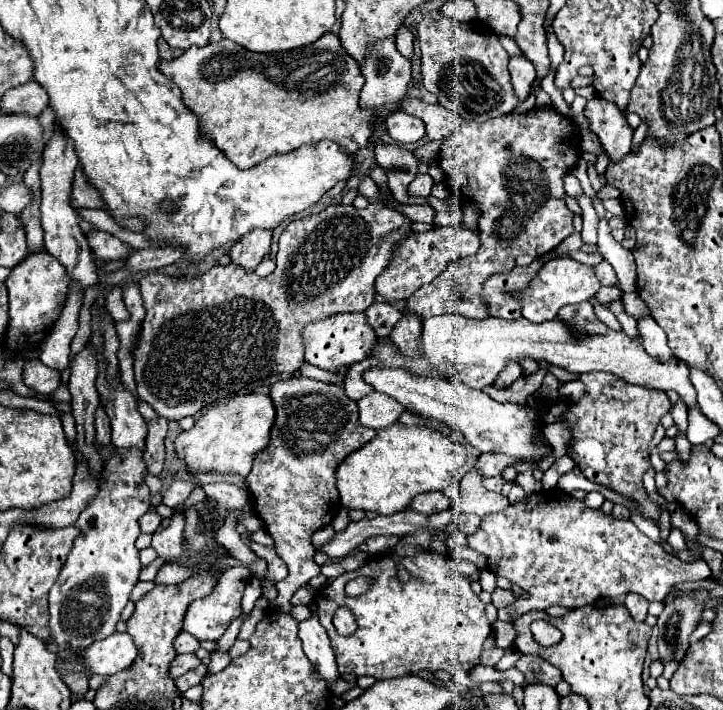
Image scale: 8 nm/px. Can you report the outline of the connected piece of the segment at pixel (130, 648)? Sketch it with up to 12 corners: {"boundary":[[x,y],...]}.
{"boundary":[[113,633],[75,655],[95,675],[115,675],[137,657],[127,633]]}

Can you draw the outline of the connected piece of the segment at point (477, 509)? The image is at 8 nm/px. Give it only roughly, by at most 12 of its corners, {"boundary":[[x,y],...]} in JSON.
{"boundary":[[471,469],[461,479],[457,511],[487,515],[509,501],[489,493]]}

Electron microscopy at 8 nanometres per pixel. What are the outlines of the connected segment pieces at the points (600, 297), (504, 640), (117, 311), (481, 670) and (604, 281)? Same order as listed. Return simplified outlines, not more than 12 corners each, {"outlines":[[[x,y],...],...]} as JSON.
{"outlines":[[[601,287],[595,299],[599,303],[621,301],[617,287]],[[495,621],[495,643],[513,647],[517,631],[513,623]],[[113,287],[107,297],[111,317],[119,321],[129,319],[129,311],[121,297],[121,287]],[[475,667],[469,673],[473,683],[501,681],[501,671],[493,667]],[[607,261],[595,267],[601,285],[613,285],[615,271]]]}

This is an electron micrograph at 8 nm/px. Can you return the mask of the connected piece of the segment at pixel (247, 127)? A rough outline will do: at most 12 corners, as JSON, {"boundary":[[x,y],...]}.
{"boundary":[[333,33],[285,53],[229,39],[161,61],[239,169],[373,133]]}

